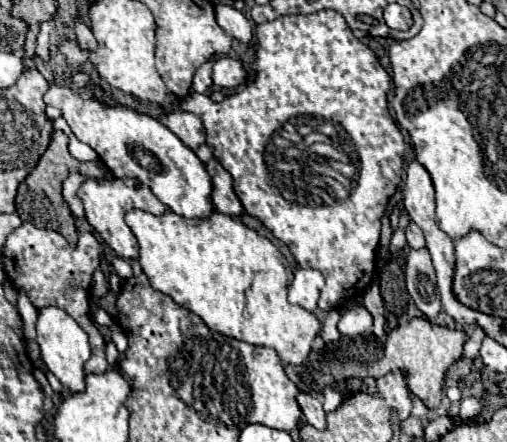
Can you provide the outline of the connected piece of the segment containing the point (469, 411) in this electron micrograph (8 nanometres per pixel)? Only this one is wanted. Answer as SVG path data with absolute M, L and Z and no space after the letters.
M462 398L460 400L460 412L458 412L458 420L470 420L470 418L474 418L474 416L478 416L480 414L480 408L482 408L482 404L480 404L480 400L476 400L476 398Z

